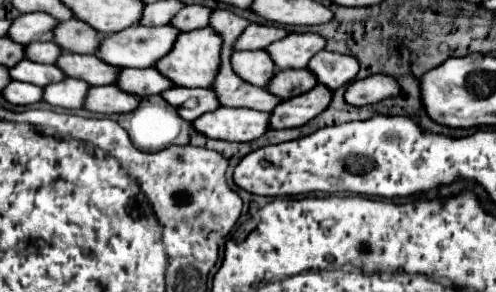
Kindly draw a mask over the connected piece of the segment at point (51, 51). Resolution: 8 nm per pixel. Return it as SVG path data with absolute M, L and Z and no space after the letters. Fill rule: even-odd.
M32 43L24 47L26 59L36 61L36 63L54 63L54 59L62 53L62 49L56 43Z

